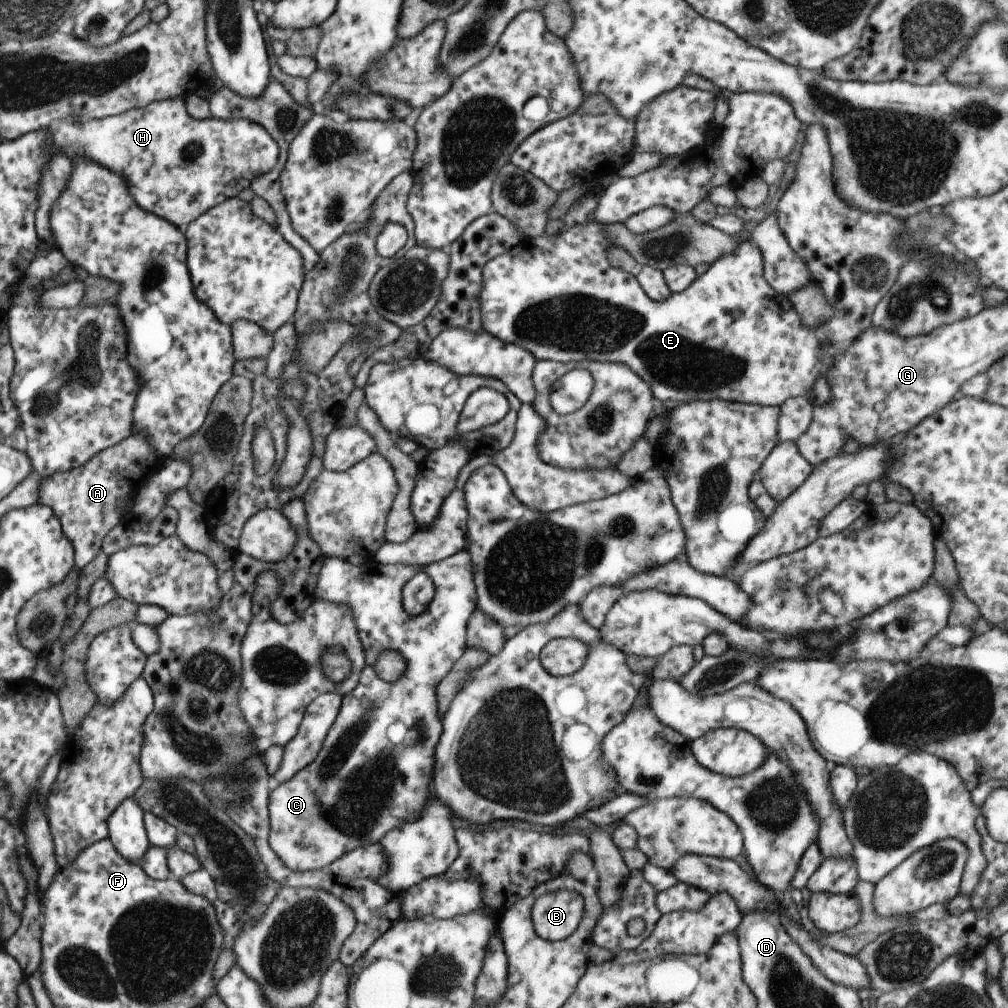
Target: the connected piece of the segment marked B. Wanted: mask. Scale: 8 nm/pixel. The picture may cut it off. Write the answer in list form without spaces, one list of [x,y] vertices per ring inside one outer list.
[[[557,889],[533,901],[530,919],[538,937],[560,941],[575,932],[583,914],[584,900],[580,894]]]

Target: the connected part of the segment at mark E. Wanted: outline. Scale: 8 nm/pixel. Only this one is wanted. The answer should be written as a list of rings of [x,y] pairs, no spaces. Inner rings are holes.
[[[590,220],[584,223],[575,223],[568,229],[565,227],[555,235],[542,235],[539,237],[524,238],[521,244],[510,251],[497,255],[488,260],[482,268],[482,287],[480,290],[480,324],[483,331],[487,331],[499,340],[518,344],[526,348],[537,361],[559,361],[569,363],[582,360],[597,361],[600,363],[621,363],[641,380],[648,384],[651,394],[659,402],[708,401],[721,399],[734,403],[749,403],[752,405],[779,407],[789,397],[802,396],[809,398],[813,381],[819,376],[826,376],[828,368],[832,365],[831,356],[819,353],[820,336],[817,332],[802,326],[797,313],[787,295],[775,292],[766,284],[763,278],[763,261],[760,250],[751,242],[743,241],[734,250],[718,258],[709,268],[696,276],[695,280],[685,290],[671,293],[663,300],[654,301],[649,298],[638,285],[633,275],[613,268],[606,257],[606,252],[612,242],[606,237],[606,226],[597,221]]]

